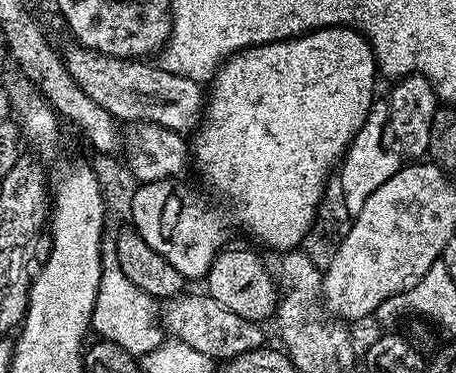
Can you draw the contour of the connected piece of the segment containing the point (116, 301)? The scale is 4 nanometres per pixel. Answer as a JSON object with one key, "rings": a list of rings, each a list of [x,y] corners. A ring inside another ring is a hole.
{"rings":[[[98,153],[93,156],[90,166],[94,171],[101,193],[106,203],[105,229],[101,239],[101,275],[97,289],[97,299],[93,309],[91,328],[105,342],[118,344],[135,357],[147,355],[164,341],[164,332],[159,321],[160,307],[157,300],[124,276],[124,271],[117,260],[116,237],[130,219],[132,201],[140,186],[130,167],[117,156],[110,153]]]}

